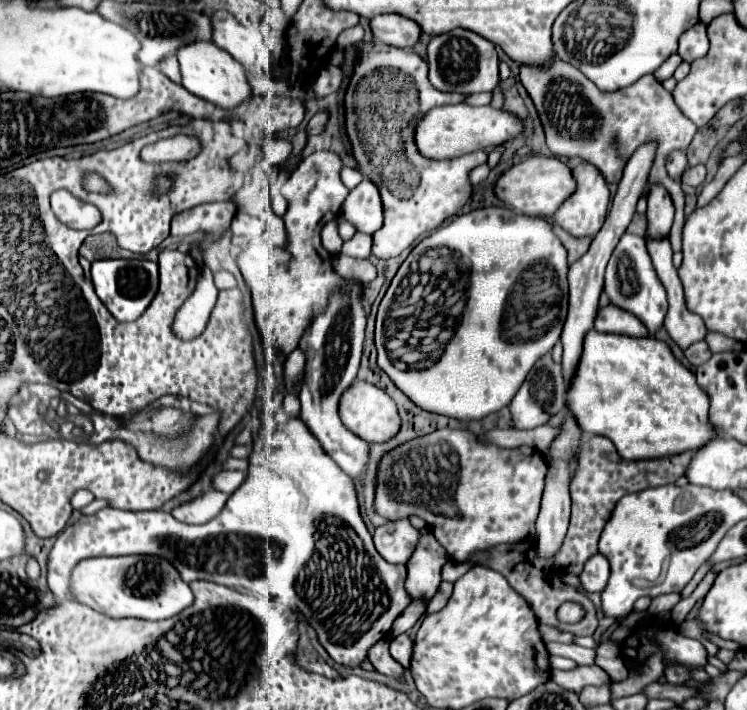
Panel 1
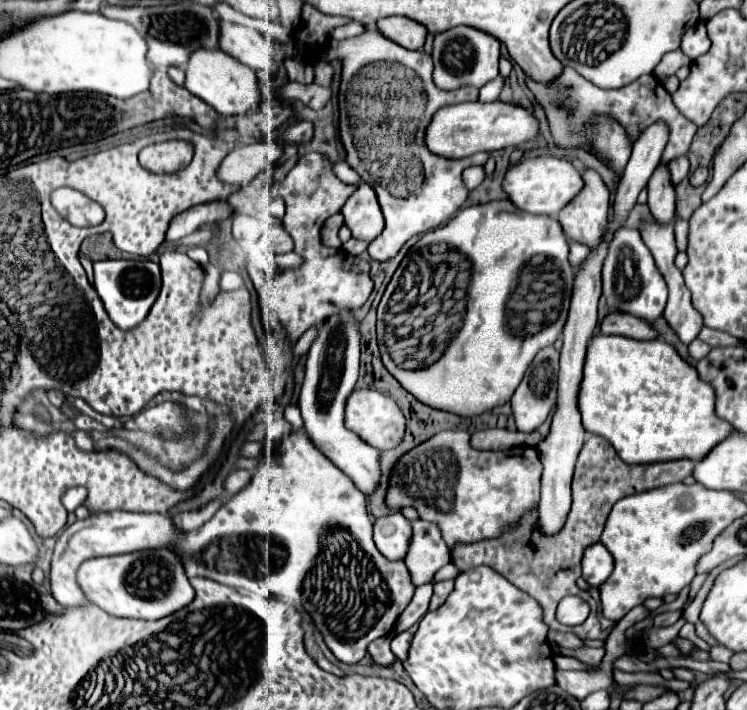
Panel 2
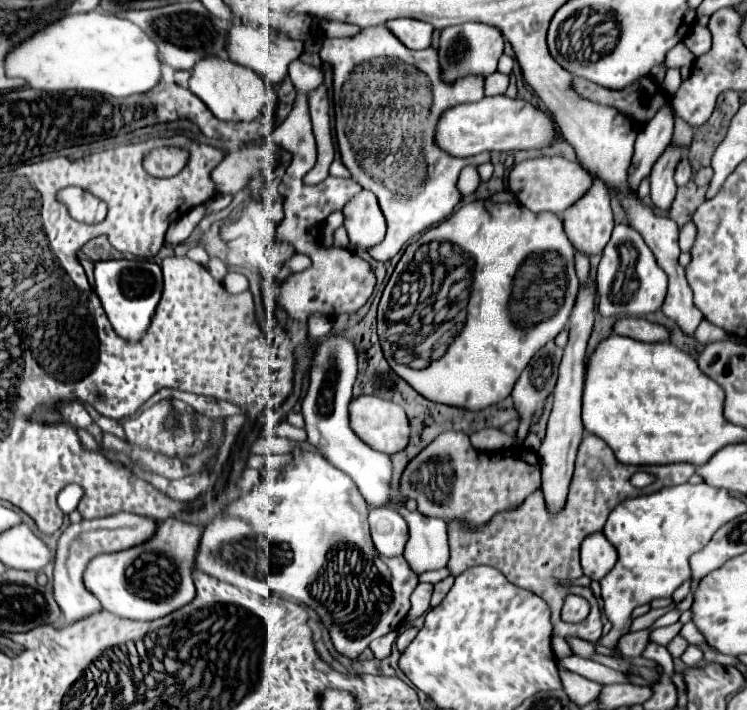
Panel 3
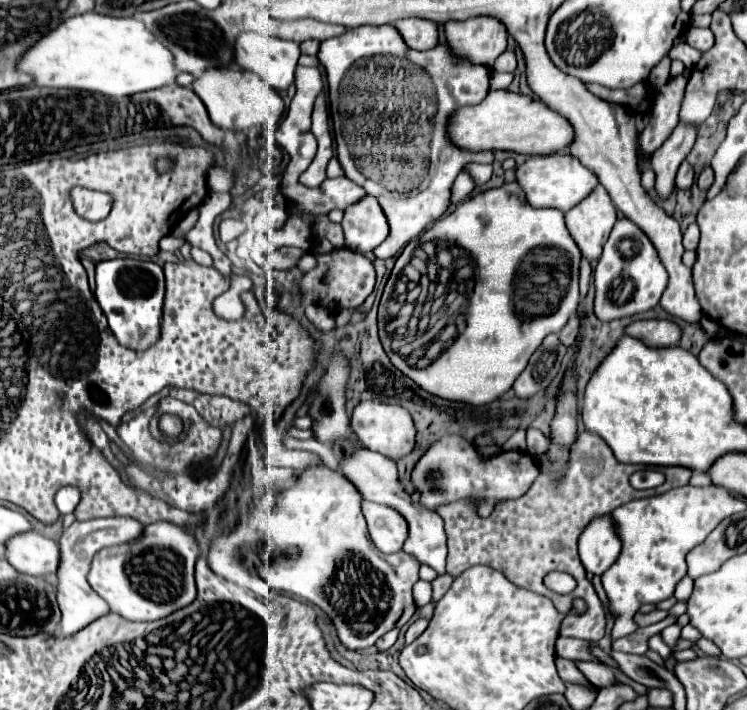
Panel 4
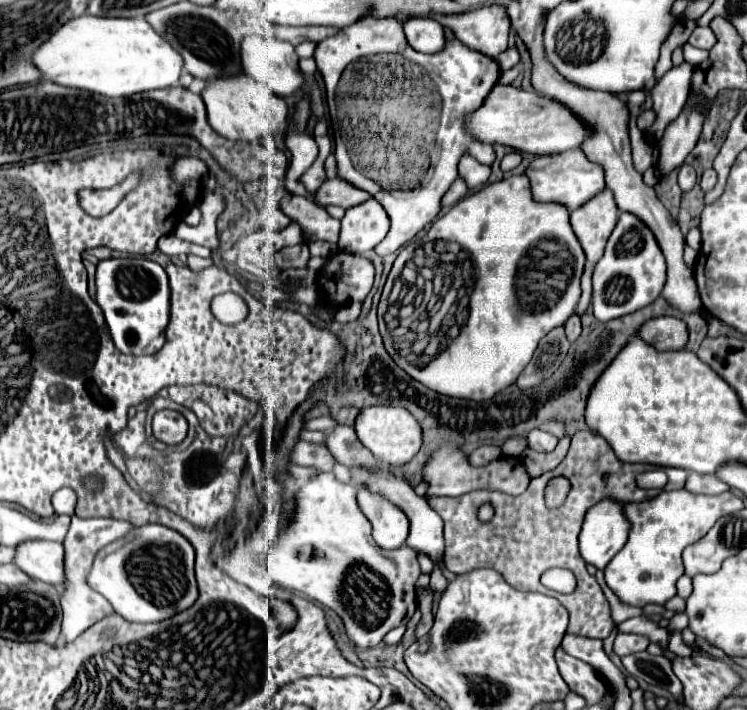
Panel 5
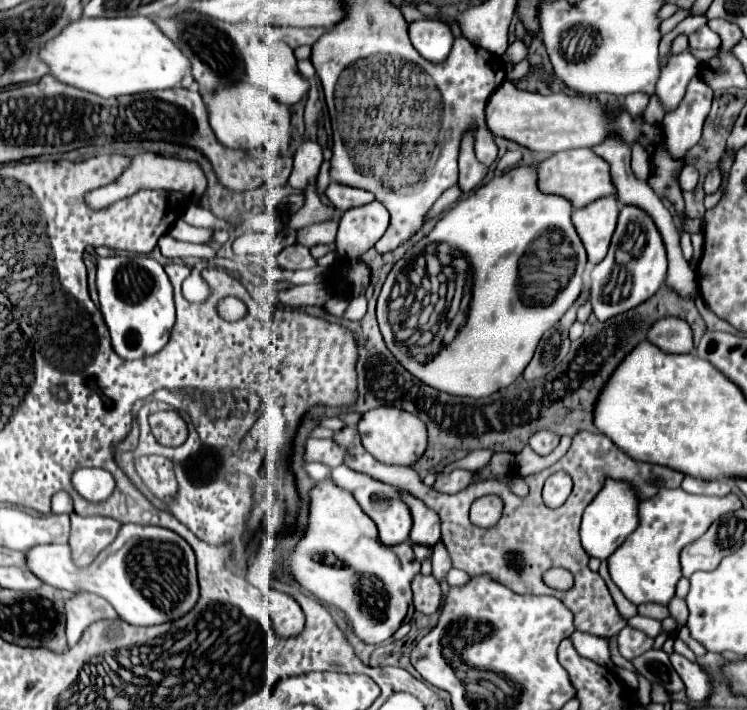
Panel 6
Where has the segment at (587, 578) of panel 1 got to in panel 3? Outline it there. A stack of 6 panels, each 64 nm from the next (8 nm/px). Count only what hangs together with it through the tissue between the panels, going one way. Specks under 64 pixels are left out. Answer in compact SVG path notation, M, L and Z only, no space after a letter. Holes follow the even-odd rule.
M602 532L592 534L582 544L582 570L590 580L602 580L616 564L616 550L608 546Z

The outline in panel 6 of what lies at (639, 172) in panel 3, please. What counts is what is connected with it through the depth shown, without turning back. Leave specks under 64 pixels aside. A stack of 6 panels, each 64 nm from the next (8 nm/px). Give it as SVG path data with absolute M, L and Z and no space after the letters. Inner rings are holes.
M686 50L680 56L672 56L668 64L662 68L654 94L658 96L664 112L672 112L674 108L678 108L686 94L688 80L696 76L698 66L700 62Z

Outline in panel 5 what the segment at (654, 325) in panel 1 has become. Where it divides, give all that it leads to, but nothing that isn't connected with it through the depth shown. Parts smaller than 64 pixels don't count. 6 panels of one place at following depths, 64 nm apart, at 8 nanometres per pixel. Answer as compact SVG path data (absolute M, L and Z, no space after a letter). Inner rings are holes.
M628 212L620 214L618 224L608 238L604 256L594 268L592 284L594 284L594 294L592 294L594 316L600 322L610 322L630 312L642 310L660 296L666 284L664 256L660 254L660 248L652 232L648 232L648 228L644 228L644 224L636 220L636 216Z

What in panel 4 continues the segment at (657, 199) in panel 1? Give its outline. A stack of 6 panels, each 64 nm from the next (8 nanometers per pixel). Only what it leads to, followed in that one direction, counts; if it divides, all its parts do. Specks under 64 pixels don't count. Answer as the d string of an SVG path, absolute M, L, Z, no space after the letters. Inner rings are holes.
M680 122L676 126L676 132L662 144L660 150L650 160L650 168L656 172L656 194L658 198L666 200L674 190L674 176L682 160L688 156L696 140L696 126Z

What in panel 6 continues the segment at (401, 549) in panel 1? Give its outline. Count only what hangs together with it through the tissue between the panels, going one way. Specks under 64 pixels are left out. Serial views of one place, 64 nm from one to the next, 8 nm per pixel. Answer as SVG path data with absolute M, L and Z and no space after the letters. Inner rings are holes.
M338 466L332 470L330 478L340 486L340 488L346 488L354 494L356 502L360 504L360 508L374 520L376 528L378 528L378 538L382 544L388 544L388 546L396 546L396 544L402 544L408 540L408 534L410 534L410 528L412 528L412 516L408 512L408 508L404 508L404 502L400 500L398 492L384 484L384 482L378 482L370 476L364 476L364 474L358 474L354 470L350 470L348 466Z

